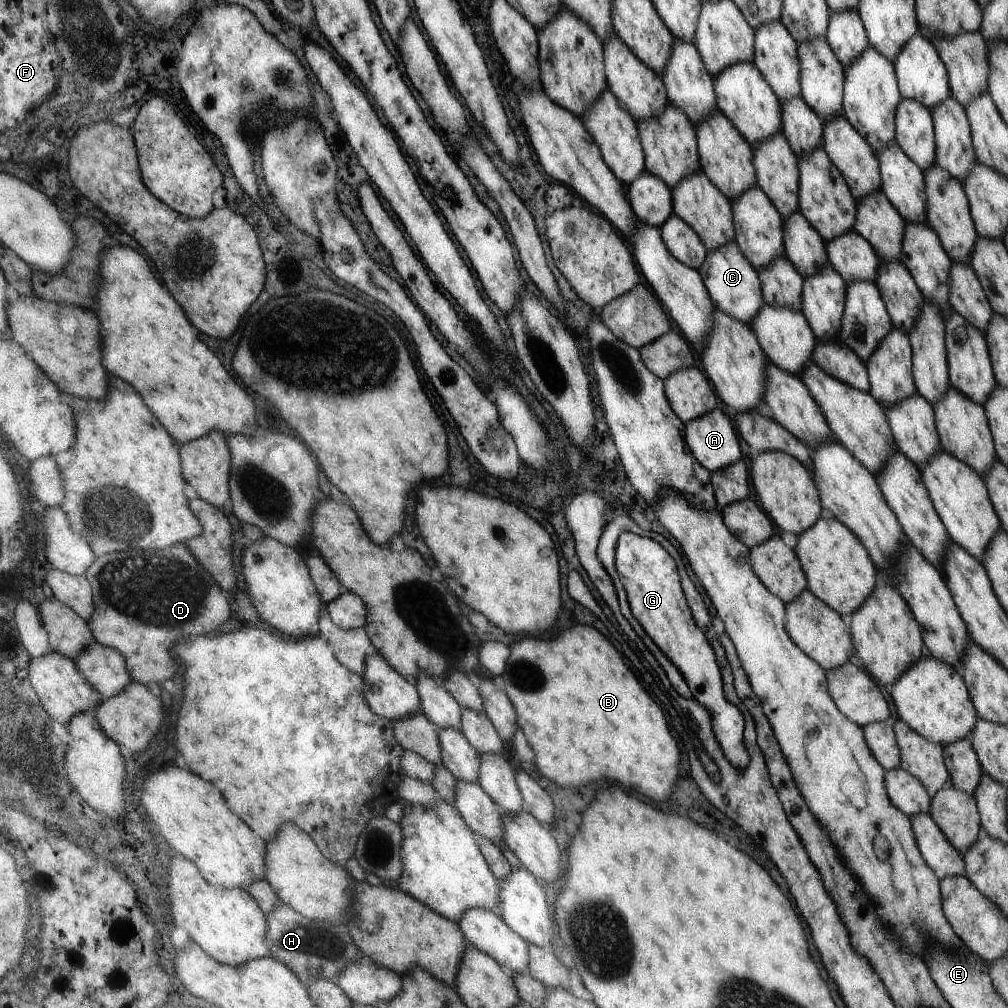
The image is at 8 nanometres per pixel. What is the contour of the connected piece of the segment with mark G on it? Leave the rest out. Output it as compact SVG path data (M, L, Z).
M622 532L616 547L615 567L626 589L632 614L652 638L653 648L662 650L678 667L693 692L693 698L712 712L713 730L726 758L735 767L745 769L751 761L743 738L746 719L743 711L724 694L722 668L710 640L695 623L695 617L683 593L675 558L655 540Z

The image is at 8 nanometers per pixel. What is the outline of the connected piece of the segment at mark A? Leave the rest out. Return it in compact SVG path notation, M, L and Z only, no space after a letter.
M722 408L686 423L688 448L709 471L726 469L740 460L740 441Z

